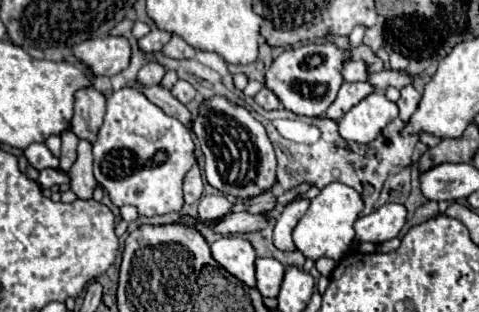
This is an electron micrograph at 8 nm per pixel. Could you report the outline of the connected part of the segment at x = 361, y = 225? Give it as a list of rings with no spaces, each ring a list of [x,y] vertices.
[[[385,204],[373,210],[369,216],[361,216],[355,222],[355,240],[381,244],[395,238],[405,224],[407,210],[403,204]]]

